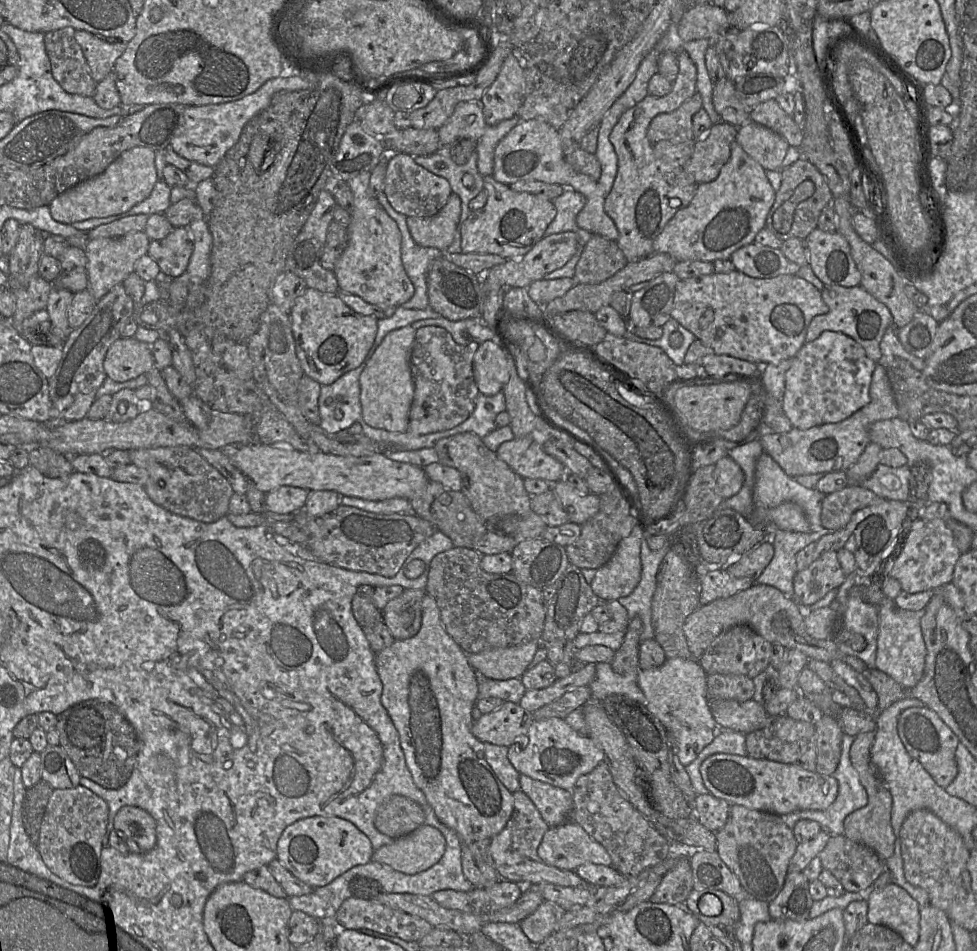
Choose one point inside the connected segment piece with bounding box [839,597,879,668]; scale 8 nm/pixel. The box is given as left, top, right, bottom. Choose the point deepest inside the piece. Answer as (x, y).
(858, 617)

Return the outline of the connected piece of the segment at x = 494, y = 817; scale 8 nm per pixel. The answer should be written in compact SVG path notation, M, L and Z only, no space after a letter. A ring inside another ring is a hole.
M426 594L422 599L421 607L422 622L419 632L411 638L395 640L392 645L375 654L375 665L383 686L381 703L387 710L389 717L398 731L400 746L404 752L405 762L411 772L413 781L424 793L438 820L456 832L460 839L461 845L470 844L483 839L491 839L500 833L509 821L513 812L513 796L512 793L509 792L509 790L497 778L494 771L486 761L483 742L479 741L471 732L471 727L474 722L471 717L471 710L475 706L478 696L476 673L468 663L467 653L463 651L463 649L443 627L440 618L440 609L435 599L429 594Z

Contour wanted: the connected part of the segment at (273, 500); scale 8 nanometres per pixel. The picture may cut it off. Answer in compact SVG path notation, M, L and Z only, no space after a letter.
M282 485L265 494L266 510L277 514L295 514L303 509L309 492L304 488Z

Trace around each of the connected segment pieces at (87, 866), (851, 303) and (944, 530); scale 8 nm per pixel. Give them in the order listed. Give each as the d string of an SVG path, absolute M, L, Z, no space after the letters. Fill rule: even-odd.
M84 786L54 789L46 806L36 844L46 866L69 883L95 886L101 871L102 839L107 829L108 814L107 803Z
M825 285L821 290L821 296L829 311L826 314L816 315L811 320L805 342L817 339L824 331L841 332L859 343L865 349L868 358L878 362L882 356L880 342L883 335L889 327L894 326L892 314L887 306L860 285L853 287Z
M917 519L909 529L900 554L893 561L888 577L897 579L902 591L907 593L937 590L952 582L954 567L960 555L946 520Z

